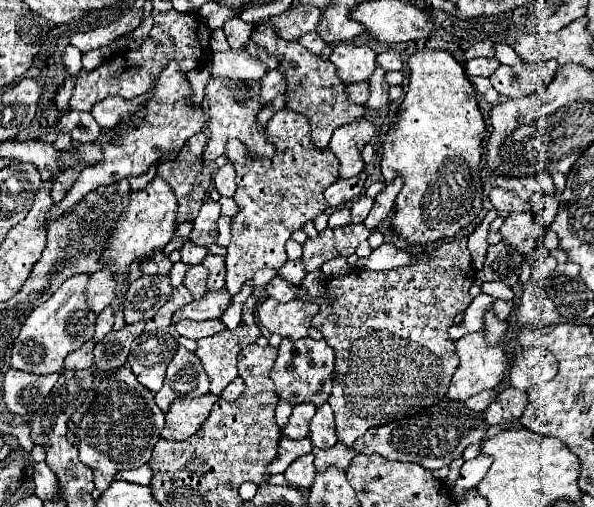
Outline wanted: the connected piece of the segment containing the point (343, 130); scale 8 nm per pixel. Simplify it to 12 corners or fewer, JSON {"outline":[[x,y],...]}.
{"outline":[[365,118],[333,132],[329,148],[339,178],[363,170],[361,148],[375,126]]}

